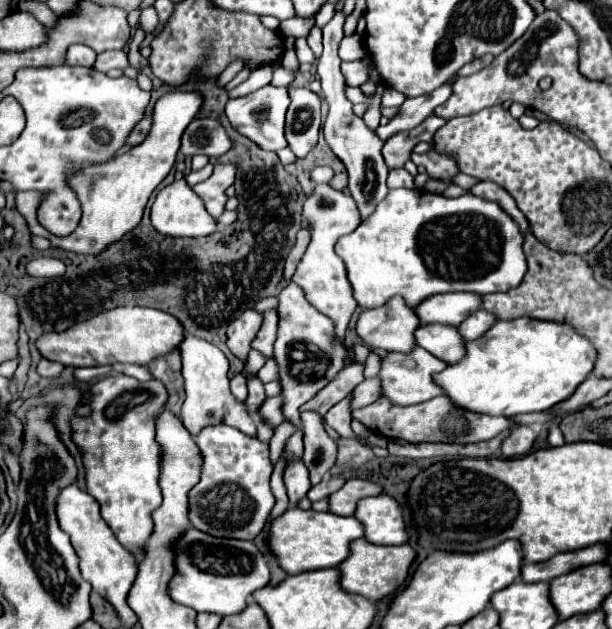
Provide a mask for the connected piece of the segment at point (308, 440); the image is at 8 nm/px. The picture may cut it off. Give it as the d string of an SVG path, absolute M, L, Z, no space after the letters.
M303 412L303 434L305 434L305 466L311 474L311 484L319 484L335 462L335 442L323 428L323 418L315 412Z

